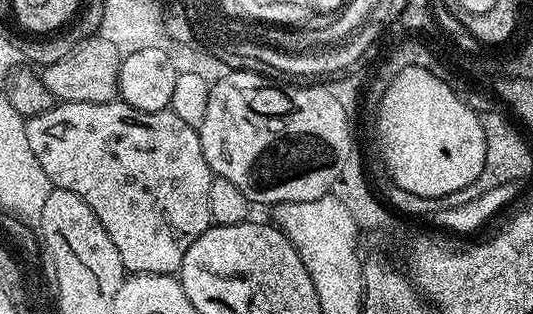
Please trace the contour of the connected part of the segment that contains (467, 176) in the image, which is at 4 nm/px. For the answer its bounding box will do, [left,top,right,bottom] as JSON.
[378,67,485,200]

